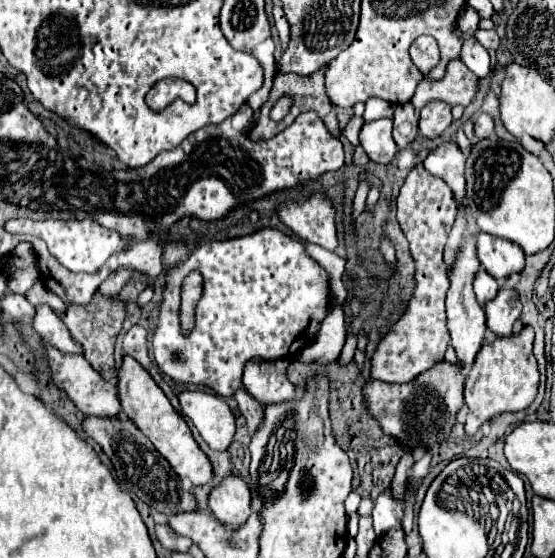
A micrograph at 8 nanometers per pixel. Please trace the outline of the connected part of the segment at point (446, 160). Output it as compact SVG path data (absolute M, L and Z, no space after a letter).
M444 142L426 156L424 168L430 174L442 178L452 188L456 200L462 200L464 198L464 186L466 186L464 162L466 162L466 156L460 152L456 142Z

